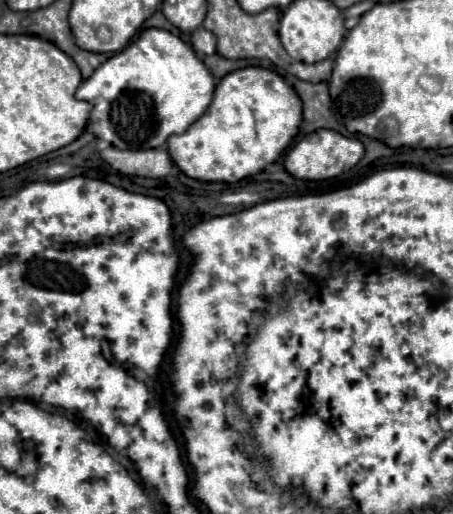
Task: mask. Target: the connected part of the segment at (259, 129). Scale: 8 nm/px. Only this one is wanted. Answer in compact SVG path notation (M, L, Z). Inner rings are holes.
M242 68L224 76L208 110L184 134L168 138L168 152L190 178L234 184L262 172L292 142L302 122L302 102L282 76L266 68Z

